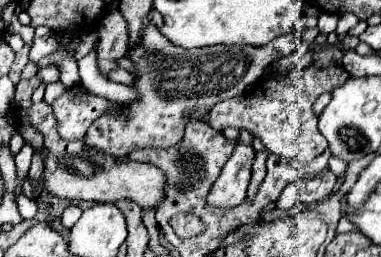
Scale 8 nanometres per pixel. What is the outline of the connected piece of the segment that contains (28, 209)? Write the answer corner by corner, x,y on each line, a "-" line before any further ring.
21,193
18,196
16,203
23,220
31,220
35,217
38,209
36,201
30,200

